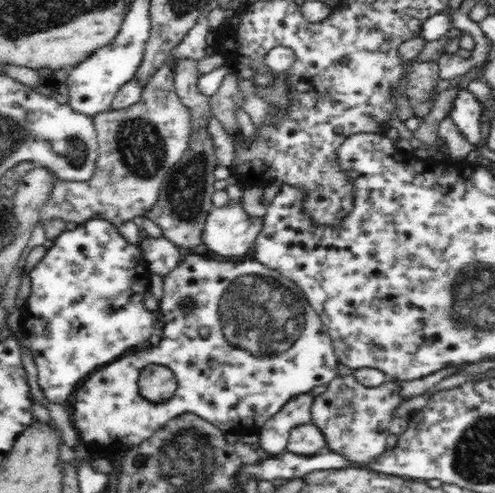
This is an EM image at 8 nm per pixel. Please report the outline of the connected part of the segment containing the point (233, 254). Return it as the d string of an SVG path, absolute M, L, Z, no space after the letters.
M236 185L228 186L226 189L230 200L222 208L213 208L208 214L204 228L202 230L202 243L206 247L205 253L218 257L218 260L242 260L255 246L256 236L262 233L264 218L252 218L244 212L240 204L240 194L243 188Z

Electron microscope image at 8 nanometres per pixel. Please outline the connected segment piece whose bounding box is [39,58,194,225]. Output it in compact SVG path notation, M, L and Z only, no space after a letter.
M168 58L144 84L140 102L120 111L93 115L99 156L90 181L55 180L50 198L40 210L39 222L61 218L77 224L101 218L114 225L144 216L156 205L170 170L188 152L194 122L190 110L174 89L174 58Z

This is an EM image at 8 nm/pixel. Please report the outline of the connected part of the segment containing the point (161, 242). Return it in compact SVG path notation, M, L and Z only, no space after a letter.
M146 236L140 243L146 262L150 263L150 270L154 274L161 276L170 274L185 258L184 252L164 236L159 238Z

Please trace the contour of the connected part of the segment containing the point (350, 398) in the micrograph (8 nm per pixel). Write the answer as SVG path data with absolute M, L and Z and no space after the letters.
M354 375L338 376L327 384L326 392L316 397L311 408L311 423L320 427L326 439L327 451L334 451L346 460L364 466L386 452L389 422L395 408L404 400L397 381L384 382L368 388L358 383Z

